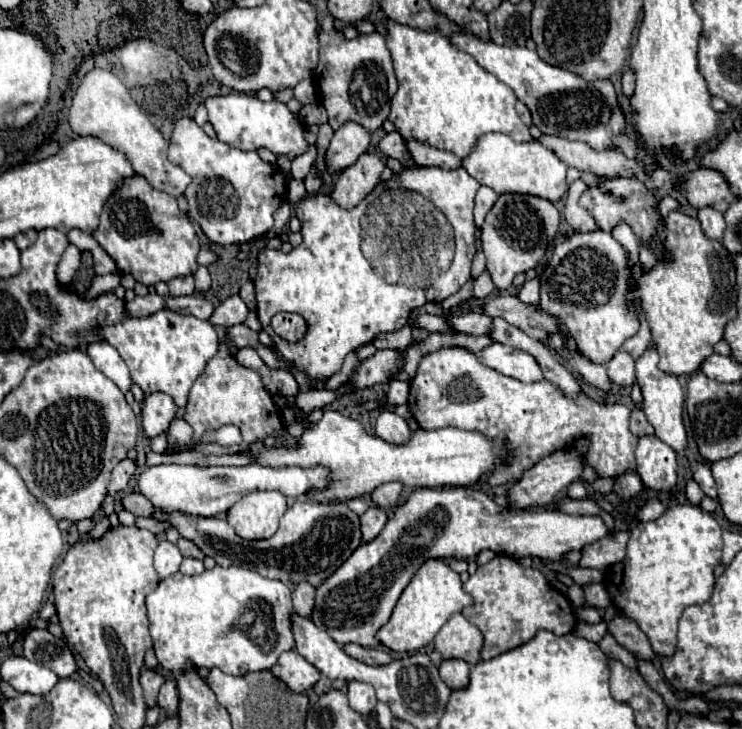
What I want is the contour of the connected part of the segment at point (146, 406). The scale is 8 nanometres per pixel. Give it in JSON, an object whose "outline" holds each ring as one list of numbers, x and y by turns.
{"outline":[[155,392,149,394,143,402,143,434,147,438,155,438,161,432,165,432,169,428,169,422,173,420,177,412,177,406,173,402,171,396,163,394,163,392]]}

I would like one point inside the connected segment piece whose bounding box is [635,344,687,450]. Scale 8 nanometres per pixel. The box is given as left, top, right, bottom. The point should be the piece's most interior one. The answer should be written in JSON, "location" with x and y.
{"location":[663,399]}

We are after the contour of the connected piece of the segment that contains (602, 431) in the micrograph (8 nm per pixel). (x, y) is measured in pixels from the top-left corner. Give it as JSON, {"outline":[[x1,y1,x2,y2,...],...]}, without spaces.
{"outline":[[441,348,421,358,415,378,411,380,409,390,409,410,417,424,423,430,439,430,439,428,459,428,467,432,481,432,489,440,505,440,513,453,508,464,497,466,485,472,479,482,489,486,505,486,509,482,521,480,527,468,533,468,543,456,551,456,551,452,567,450,575,440,587,438,589,448,585,454,585,466,595,468,601,478,619,478,627,470,635,470,635,446,637,436,629,432,629,408,621,404,603,404,591,400,587,394,579,394,577,398,567,398,553,382,541,380,539,384,523,384,521,380,503,376,483,364,477,362,477,356,465,348]]}

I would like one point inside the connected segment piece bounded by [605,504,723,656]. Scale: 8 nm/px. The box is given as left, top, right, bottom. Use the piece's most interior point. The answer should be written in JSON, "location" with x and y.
{"location":[670,561]}

